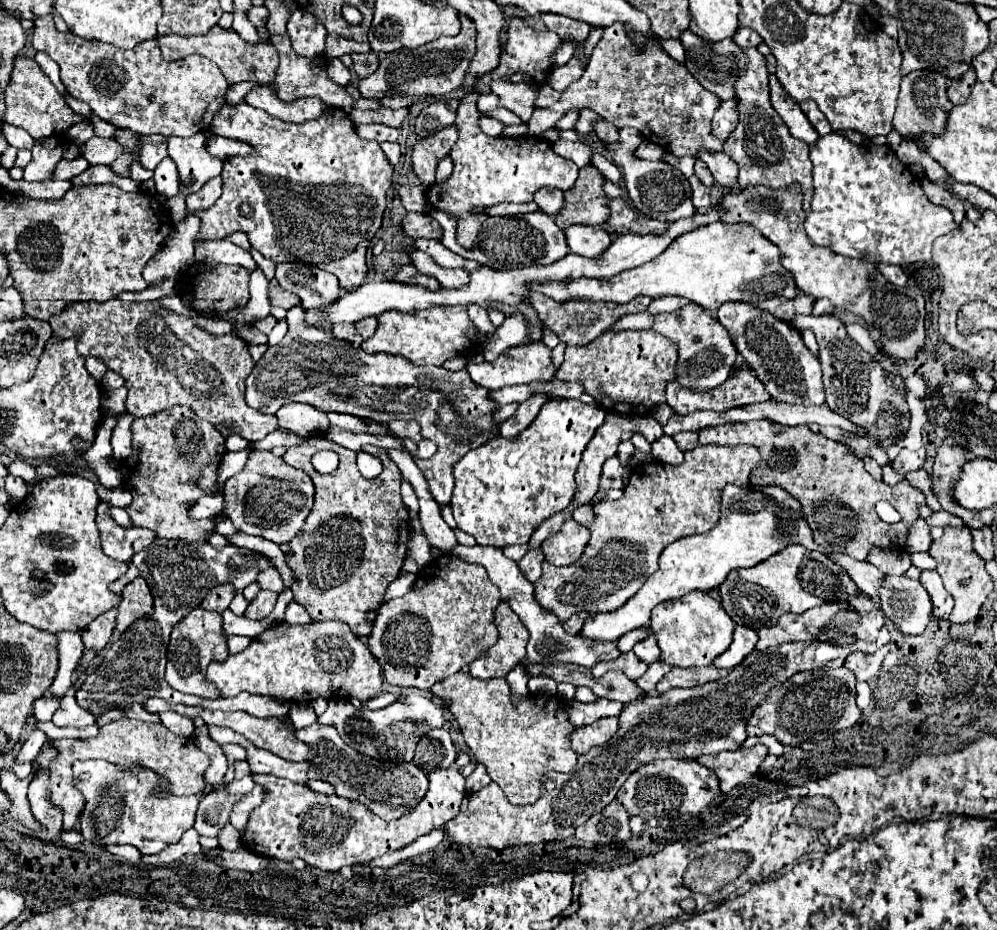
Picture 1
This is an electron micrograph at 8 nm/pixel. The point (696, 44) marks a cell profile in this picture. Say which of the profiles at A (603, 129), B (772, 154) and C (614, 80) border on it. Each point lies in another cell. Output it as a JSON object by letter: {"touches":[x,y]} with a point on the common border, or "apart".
{"A":"apart","B":{"touches":[743,73]},"C":{"touches":[700,83]}}

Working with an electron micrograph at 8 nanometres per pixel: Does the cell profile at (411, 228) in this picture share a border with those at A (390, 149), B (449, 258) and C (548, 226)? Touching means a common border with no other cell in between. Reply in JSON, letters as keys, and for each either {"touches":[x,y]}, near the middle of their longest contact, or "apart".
{"A":"apart","B":{"touches":[425,237]},"C":{"touches":[435,221]}}

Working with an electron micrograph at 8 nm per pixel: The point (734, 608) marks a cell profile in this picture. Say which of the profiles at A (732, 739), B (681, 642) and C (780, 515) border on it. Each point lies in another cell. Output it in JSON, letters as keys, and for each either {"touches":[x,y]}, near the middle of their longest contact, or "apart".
{"A":{"touches":[743,659]},"B":{"touches":[732,634]},"C":{"touches":[777,553]}}

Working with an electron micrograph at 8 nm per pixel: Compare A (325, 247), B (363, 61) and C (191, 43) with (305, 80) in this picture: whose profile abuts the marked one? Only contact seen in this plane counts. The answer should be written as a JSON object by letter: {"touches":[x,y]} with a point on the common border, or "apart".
{"A":{"touches":[339,109]},"B":"apart","C":{"touches":[278,64]}}

